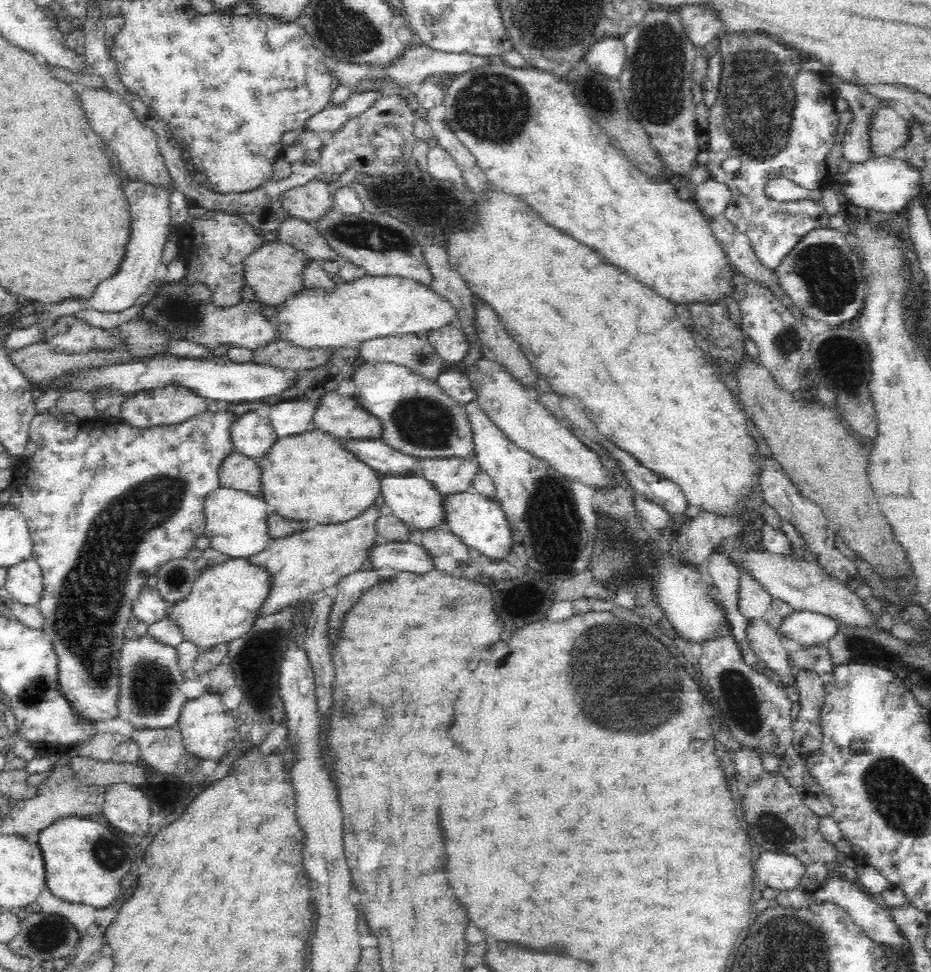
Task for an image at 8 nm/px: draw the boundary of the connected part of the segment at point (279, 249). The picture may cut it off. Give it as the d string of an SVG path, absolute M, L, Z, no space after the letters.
M275 240L264 243L252 253L252 256L244 260L244 277L246 277L247 284L254 290L256 300L260 304L280 305L307 290L306 283L303 281L304 270L312 262L313 260L302 249L284 241Z

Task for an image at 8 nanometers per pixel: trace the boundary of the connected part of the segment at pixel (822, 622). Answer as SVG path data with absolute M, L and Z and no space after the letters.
M809 610L794 611L780 626L783 638L812 645L828 645L828 642L838 634L839 621L829 616L810 612Z

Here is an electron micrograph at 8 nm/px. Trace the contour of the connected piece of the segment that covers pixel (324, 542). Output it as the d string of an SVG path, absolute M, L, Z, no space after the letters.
M370 505L360 516L356 516L348 522L338 524L317 524L311 529L304 529L297 534L285 538L271 539L269 545L258 554L250 556L252 563L267 568L272 575L272 590L270 596L264 602L260 616L268 616L282 612L295 603L301 602L324 588L336 586L346 575L365 567L372 556L372 548L376 546L377 532L376 521L380 518L380 508Z

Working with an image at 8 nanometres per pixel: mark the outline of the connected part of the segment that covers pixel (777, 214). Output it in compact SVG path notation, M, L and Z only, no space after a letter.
M726 36L720 42L724 68L720 76L716 102L708 113L709 159L708 171L711 178L723 182L730 189L730 204L721 217L726 218L738 232L747 236L752 250L764 267L776 270L788 254L812 230L826 228L830 215L817 200L804 199L796 202L777 202L766 196L765 188L771 178L789 178L802 188L820 189L828 178L826 154L836 142L840 115L834 109L836 96L826 81L816 72L804 72L798 68L798 54L786 50L770 38L756 36Z

